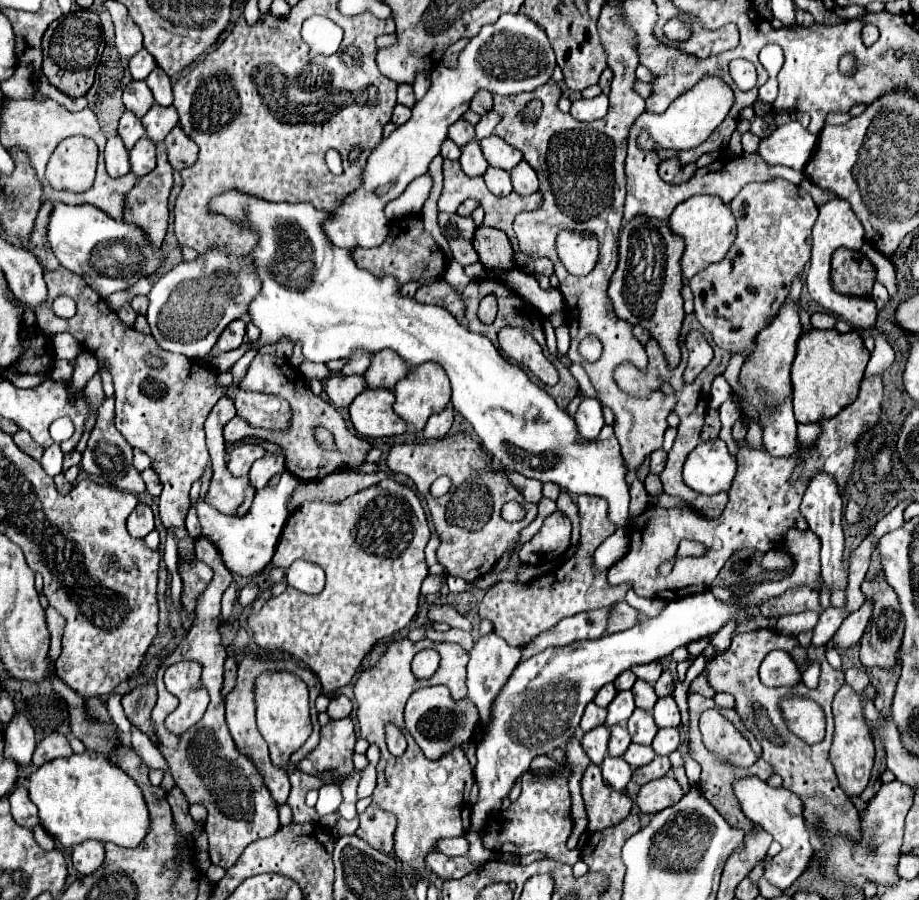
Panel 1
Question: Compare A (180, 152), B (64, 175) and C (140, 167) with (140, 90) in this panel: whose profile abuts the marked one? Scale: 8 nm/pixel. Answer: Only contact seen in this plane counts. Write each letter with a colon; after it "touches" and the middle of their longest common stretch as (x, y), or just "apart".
A: apart
B: apart
C: apart

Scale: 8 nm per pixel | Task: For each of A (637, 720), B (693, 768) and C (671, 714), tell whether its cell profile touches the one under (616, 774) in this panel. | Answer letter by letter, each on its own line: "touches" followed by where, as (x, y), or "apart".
A: apart
B: apart
C: apart

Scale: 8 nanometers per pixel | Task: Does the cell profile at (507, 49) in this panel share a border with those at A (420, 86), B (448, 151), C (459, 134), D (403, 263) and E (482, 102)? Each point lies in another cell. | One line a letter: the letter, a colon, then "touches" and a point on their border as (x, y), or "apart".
A: touches (427, 89)
B: touches (440, 145)
C: touches (451, 125)
D: touches (377, 245)
E: touches (476, 92)

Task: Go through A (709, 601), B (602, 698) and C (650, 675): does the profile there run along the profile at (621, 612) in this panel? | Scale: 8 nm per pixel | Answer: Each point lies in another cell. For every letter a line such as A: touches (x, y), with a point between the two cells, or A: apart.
A: touches (624, 629)
B: apart
C: apart

